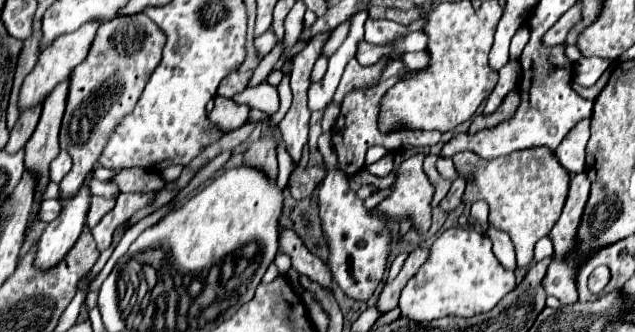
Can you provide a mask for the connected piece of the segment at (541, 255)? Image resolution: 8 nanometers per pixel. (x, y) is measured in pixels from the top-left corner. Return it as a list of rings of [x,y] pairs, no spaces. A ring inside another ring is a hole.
[[[543,237],[537,245],[535,245],[535,261],[539,259],[545,259],[545,257],[551,257],[553,255],[553,247],[551,247],[551,239],[549,237]]]

